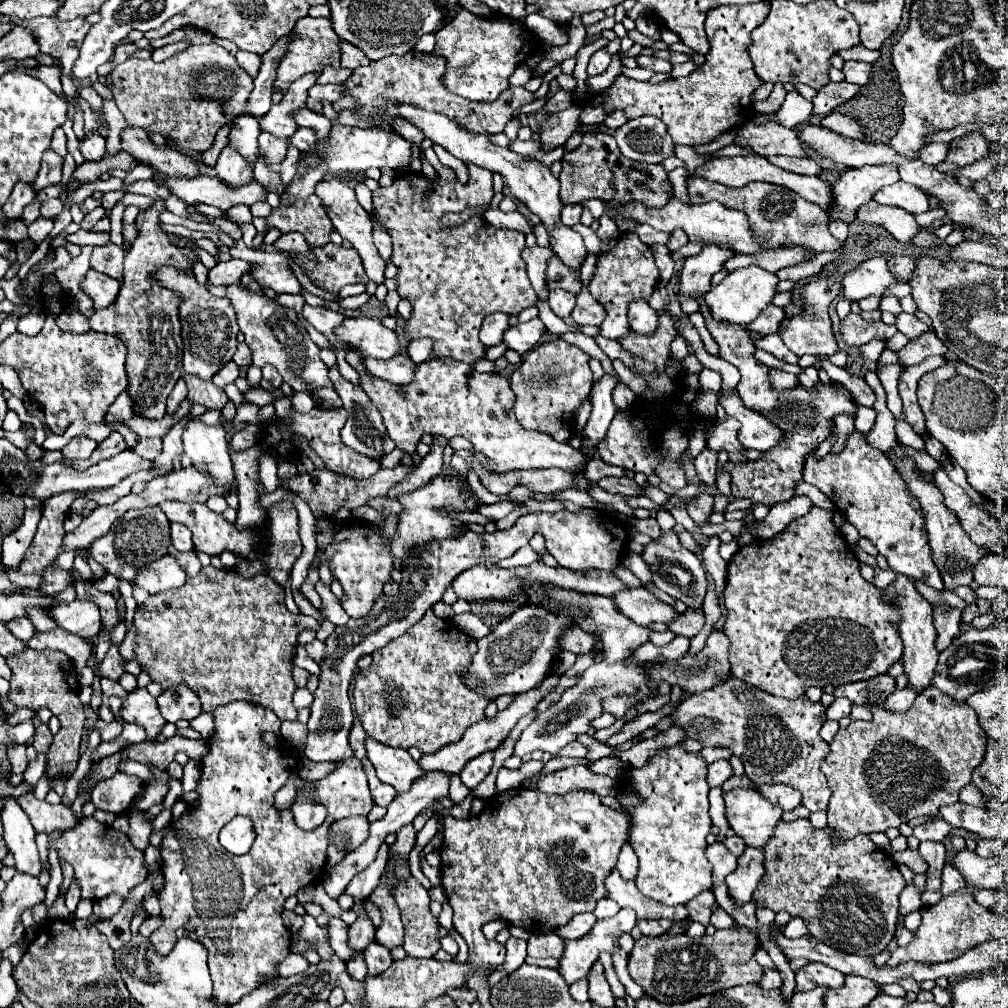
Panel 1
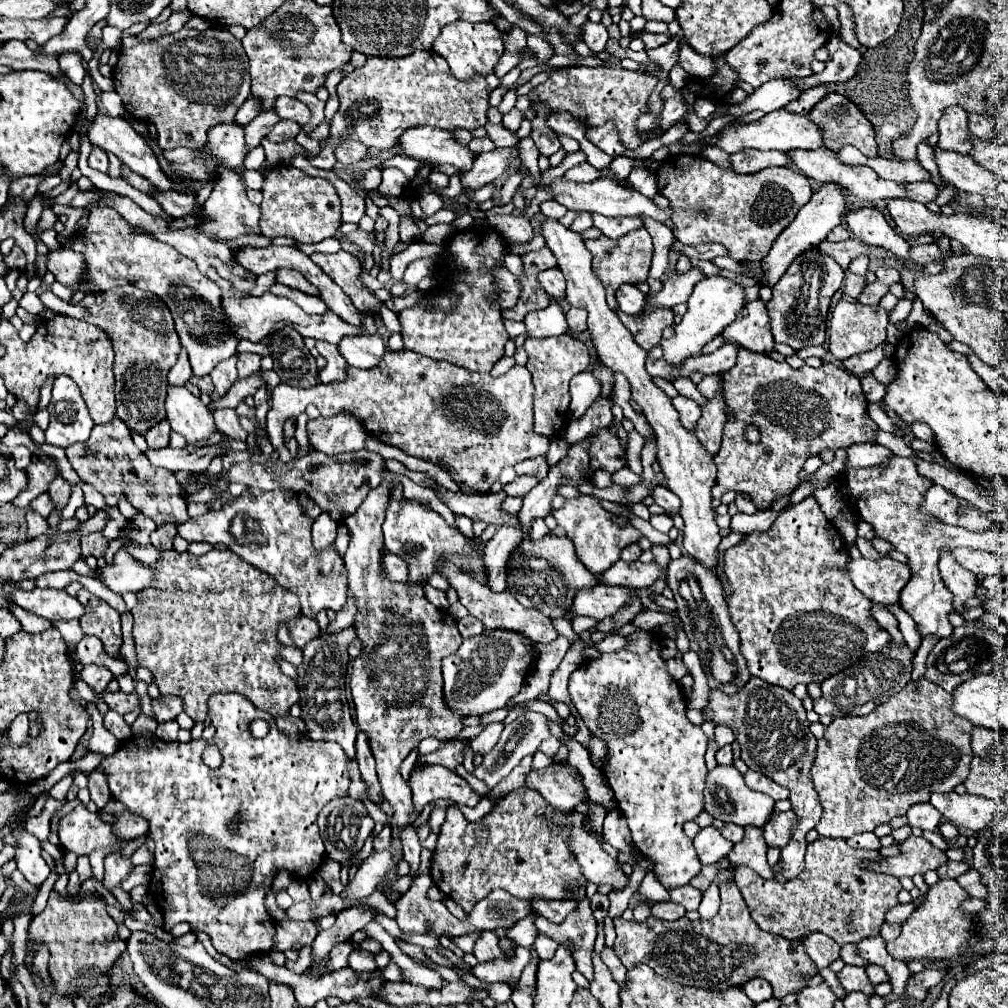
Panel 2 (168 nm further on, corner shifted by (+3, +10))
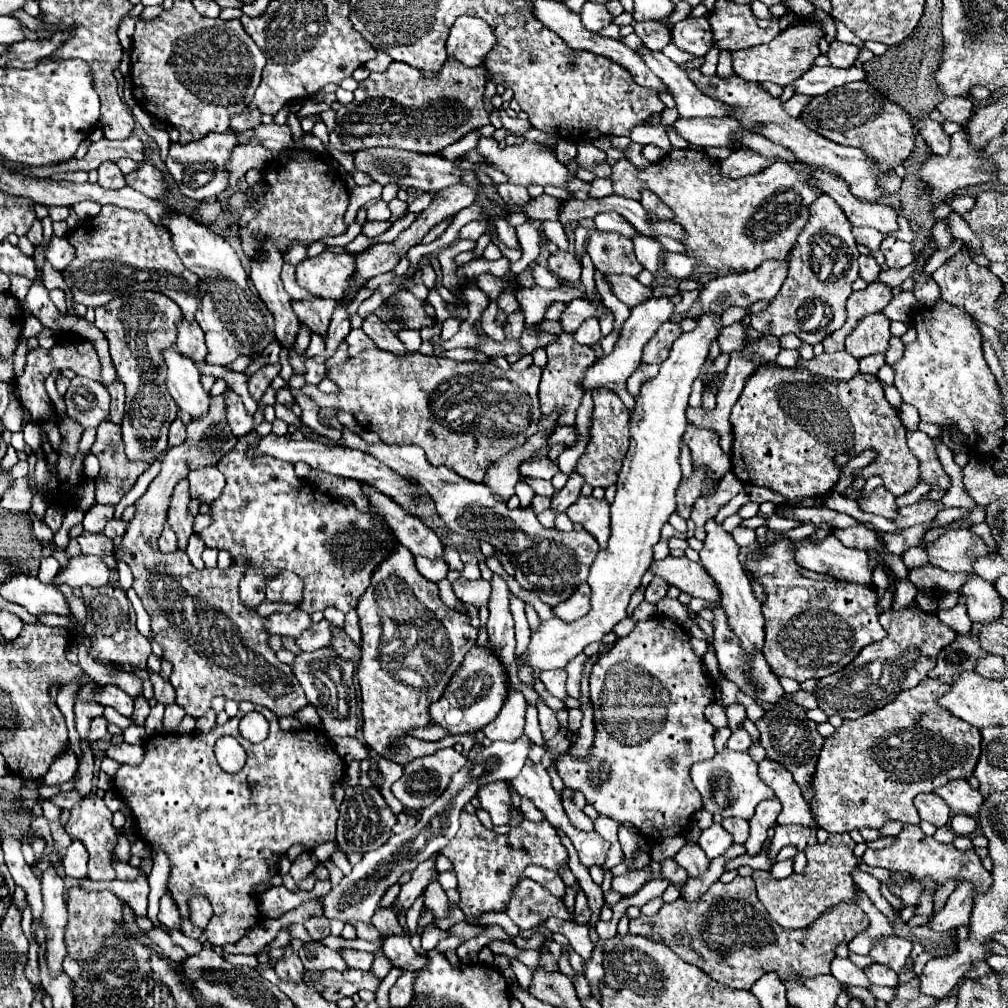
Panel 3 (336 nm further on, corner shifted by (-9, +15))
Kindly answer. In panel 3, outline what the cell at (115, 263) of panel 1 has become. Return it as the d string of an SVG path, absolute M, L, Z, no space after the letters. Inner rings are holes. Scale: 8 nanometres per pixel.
M104 205L96 217L84 219L72 229L68 241L76 249L76 257L62 271L62 277L72 289L76 303L96 309L126 293L158 291L178 303L186 319L194 319L198 309L198 277L184 269L172 247L170 233L154 225L146 213Z

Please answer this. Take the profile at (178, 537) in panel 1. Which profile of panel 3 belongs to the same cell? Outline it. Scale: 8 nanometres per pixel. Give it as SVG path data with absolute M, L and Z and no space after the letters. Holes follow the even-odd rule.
M164 527L160 539L158 539L158 545L160 545L160 551L162 553L172 553L176 549L176 535L172 533L170 527Z

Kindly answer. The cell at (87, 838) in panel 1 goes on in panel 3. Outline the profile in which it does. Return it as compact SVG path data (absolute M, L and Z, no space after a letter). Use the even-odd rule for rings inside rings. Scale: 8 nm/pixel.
M90 795L86 799L82 799L76 807L70 809L70 819L66 823L66 833L72 839L78 839L86 845L89 853L87 877L91 880L110 881L116 878L116 873L112 869L112 851L116 847L116 839L118 839L118 831L112 827L112 811L106 807L104 799Z

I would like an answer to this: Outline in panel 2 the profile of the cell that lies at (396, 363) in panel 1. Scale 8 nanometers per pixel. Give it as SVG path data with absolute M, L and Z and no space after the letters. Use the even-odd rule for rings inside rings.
M378 334L366 338L344 338L338 350L346 358L348 366L356 368L374 368L380 364L380 358L390 352Z

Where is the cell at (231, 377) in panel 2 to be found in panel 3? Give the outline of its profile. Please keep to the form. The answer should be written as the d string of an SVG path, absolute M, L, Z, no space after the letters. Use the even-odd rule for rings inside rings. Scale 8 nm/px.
M228 391L226 401L228 401L228 425L232 427L232 433L236 437L250 433L254 429L254 417L246 413L242 399L234 391Z

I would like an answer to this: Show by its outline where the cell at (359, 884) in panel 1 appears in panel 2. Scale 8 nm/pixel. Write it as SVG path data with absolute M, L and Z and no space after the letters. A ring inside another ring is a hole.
M384 826L382 832L374 838L374 852L376 850L386 850L390 846L390 826Z

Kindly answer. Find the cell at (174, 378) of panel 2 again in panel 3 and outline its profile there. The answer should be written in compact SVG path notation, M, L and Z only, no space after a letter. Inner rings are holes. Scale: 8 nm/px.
M180 319L176 327L178 327L176 347L180 349L180 353L192 361L204 361L206 343L204 343L204 331L200 329L200 325L196 321Z

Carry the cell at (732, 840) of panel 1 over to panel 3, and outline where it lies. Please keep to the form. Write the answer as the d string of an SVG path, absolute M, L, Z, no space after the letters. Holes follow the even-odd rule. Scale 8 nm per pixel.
M722 819L722 827L732 835L734 843L744 843L748 839L748 821L746 819Z

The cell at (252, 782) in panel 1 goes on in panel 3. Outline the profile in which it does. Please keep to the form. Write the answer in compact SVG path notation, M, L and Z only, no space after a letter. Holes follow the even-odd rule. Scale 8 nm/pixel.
M242 701L242 703L240 703L240 711L238 711L236 717L232 717L232 719L230 719L226 725L222 725L222 727L216 725L216 727L214 727L212 731L208 731L208 733L200 733L200 731L194 731L194 733L190 733L190 735L178 735L178 733L162 735L162 733L160 733L160 735L150 737L150 741L148 741L146 747L144 747L144 761L142 761L142 765L138 765L138 767L122 765L122 767L118 769L118 773L116 773L116 777L114 777L114 787L116 787L118 795L132 807L132 813L134 813L134 819L136 819L138 837L140 837L144 843L148 843L150 847L158 847L160 851L164 851L164 853L168 855L168 859L170 859L170 877L168 877L168 881L166 881L166 889L168 889L170 897L174 899L174 903L178 905L178 911L180 911L180 917L182 917L182 931L184 931L184 935L192 937L192 923L188 921L188 899L190 899L192 895L196 895L196 893L202 893L202 895L206 895L206 897L210 899L210 903L212 903L212 907L214 907L214 915L212 915L210 923L206 925L206 929L202 929L202 935L206 935L206 939L208 939L210 943L222 945L220 941L240 941L240 937L256 923L258 905L256 905L254 885L260 885L260 883L264 883L264 881L270 881L274 875L278 875L278 855L276 855L276 853L286 853L286 851L288 851L292 845L296 845L296 843L302 843L302 845L308 847L308 851L312 851L314 847L320 845L320 839L322 839L322 843L334 841L334 837L336 837L336 819L338 819L338 811L336 811L336 807L334 807L334 803L332 803L332 787L334 787L334 783L342 777L342 773L344 773L344 763L342 763L340 755L332 749L328 737L324 737L324 735L320 735L320 733L316 733L316 731L288 731L288 733L286 733L286 731L282 731L282 729L278 727L278 717L276 717L270 709L264 709L264 707L260 707L260 705L252 705L252 703L248 703L248 701ZM250 711L262 713L262 715L266 717L266 721L270 723L270 733L268 733L268 737L266 737L262 743L256 743L256 745L250 743L250 741L246 741L246 739L242 739L242 735L240 735L240 731L238 731L240 719L242 719L246 713L250 713ZM224 735L236 737L236 739L240 741L240 745L242 745L242 747L246 749L246 753L248 753L246 765L244 765L244 769L238 771L238 773L226 773L226 771L220 769L220 765L216 763L214 743L216 743L218 737L224 737Z

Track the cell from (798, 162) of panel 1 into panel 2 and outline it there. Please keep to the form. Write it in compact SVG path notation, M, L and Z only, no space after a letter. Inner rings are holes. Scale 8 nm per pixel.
M740 150L730 156L730 162L738 174L754 174L768 166L790 166L788 154L778 150Z

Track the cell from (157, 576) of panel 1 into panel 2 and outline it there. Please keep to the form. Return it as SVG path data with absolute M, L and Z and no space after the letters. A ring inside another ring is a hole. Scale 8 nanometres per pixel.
M120 548L114 556L114 562L98 568L98 578L116 594L126 594L126 592L140 592L156 580L156 570L152 566L132 558L130 552Z

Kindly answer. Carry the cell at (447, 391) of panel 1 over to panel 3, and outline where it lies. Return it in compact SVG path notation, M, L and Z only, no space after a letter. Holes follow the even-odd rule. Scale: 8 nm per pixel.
M376 347L366 349L364 353L330 369L330 379L342 389L340 395L324 395L316 391L316 385L306 385L302 391L320 407L352 413L358 425L366 431L378 433L382 443L418 445L426 451L430 465L446 465L460 477L482 483L488 467L498 457L504 457L510 449L524 445L524 441L538 431L538 419L542 417L538 407L540 375L542 369L536 365L518 373L514 369L502 371L494 363L458 363L446 357L426 357L422 353L408 353L406 359L400 359Z

